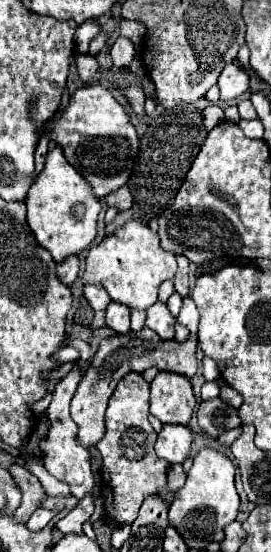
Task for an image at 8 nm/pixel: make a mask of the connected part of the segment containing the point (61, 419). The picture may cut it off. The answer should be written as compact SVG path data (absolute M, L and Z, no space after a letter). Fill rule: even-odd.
M74 366L74 370L62 380L58 382L58 386L54 388L54 400L48 408L48 418L50 418L50 434L46 440L40 442L42 450L44 450L44 468L60 478L60 480L66 480L70 484L70 490L76 498L84 498L86 494L92 494L94 496L94 512L90 516L90 522L94 524L96 520L100 520L104 516L104 500L102 500L102 494L100 490L96 488L96 482L94 482L94 476L90 472L90 456L88 456L88 450L82 448L78 442L76 442L76 432L78 432L78 426L74 424L74 420L70 418L70 400L76 392L76 386L80 382L80 368Z

